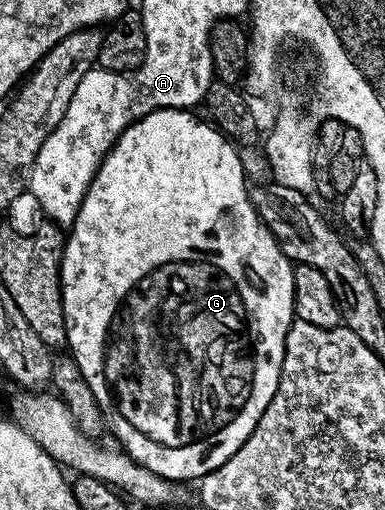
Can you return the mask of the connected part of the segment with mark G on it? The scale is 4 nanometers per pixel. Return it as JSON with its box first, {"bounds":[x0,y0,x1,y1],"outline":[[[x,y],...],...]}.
{"bounds":[62,109,296,483],"outline":[[[153,109],[151,113],[144,115],[140,120],[133,121],[118,136],[116,143],[106,152],[106,157],[99,163],[98,170],[94,173],[92,183],[78,208],[76,219],[73,225],[69,226],[68,236],[65,238],[62,250],[62,306],[64,307],[64,319],[66,320],[68,353],[80,367],[84,379],[88,379],[88,387],[92,387],[92,395],[96,395],[96,403],[100,407],[100,411],[102,413],[112,411],[112,403],[118,401],[118,395],[120,395],[120,381],[124,379],[124,385],[126,385],[132,379],[134,373],[148,373],[148,375],[152,373],[152,381],[156,381],[158,375],[162,375],[160,371],[164,371],[164,375],[168,373],[168,379],[172,377],[172,381],[178,387],[178,401],[176,401],[176,407],[178,407],[178,483],[188,483],[193,477],[201,479],[208,476],[212,471],[216,471],[228,459],[232,459],[232,455],[236,455],[236,451],[240,451],[240,447],[248,439],[248,435],[252,435],[260,415],[264,415],[268,403],[272,403],[272,399],[278,390],[278,380],[280,379],[280,371],[284,363],[284,351],[286,350],[286,335],[290,330],[290,324],[296,320],[294,315],[294,265],[282,253],[273,231],[266,226],[266,222],[263,221],[256,210],[251,191],[249,193],[246,190],[248,178],[245,171],[242,170],[242,159],[239,150],[237,148],[233,149],[235,146],[232,144],[231,138],[227,137],[225,133],[220,132],[213,124],[207,123],[201,116],[199,116],[200,118],[193,117],[192,114],[193,112],[185,109]]]}

